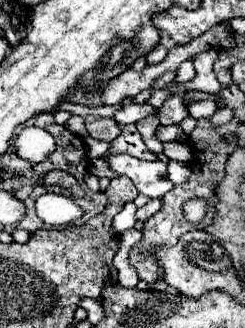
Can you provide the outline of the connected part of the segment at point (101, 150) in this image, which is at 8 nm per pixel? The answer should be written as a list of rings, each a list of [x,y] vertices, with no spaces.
[[[88,136],[84,139],[85,147],[86,147],[86,154],[90,160],[102,158],[104,153],[109,149],[109,143],[101,140],[93,139],[92,137]]]

